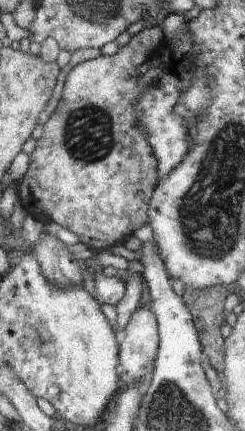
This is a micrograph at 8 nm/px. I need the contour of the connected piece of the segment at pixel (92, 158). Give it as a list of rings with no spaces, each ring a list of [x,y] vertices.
[[[160,26],[143,28],[138,34],[131,36],[130,42],[124,47],[119,48],[117,53],[110,56],[101,55],[73,67],[66,78],[62,99],[50,118],[45,121],[41,138],[36,141],[34,152],[30,154],[28,170],[20,180],[27,184],[27,189],[29,189],[31,197],[33,197],[33,201],[38,201],[38,210],[45,215],[45,219],[59,224],[68,232],[68,235],[75,234],[81,241],[89,242],[96,249],[111,248],[115,245],[123,244],[127,240],[127,237],[133,234],[138,227],[148,223],[148,207],[153,190],[158,183],[158,163],[150,150],[150,145],[147,143],[146,137],[142,134],[142,126],[134,114],[134,105],[140,98],[141,92],[150,86],[150,84],[144,85],[137,82],[140,75],[137,74],[136,67],[149,59],[152,51],[161,43],[163,38],[164,34]]]

